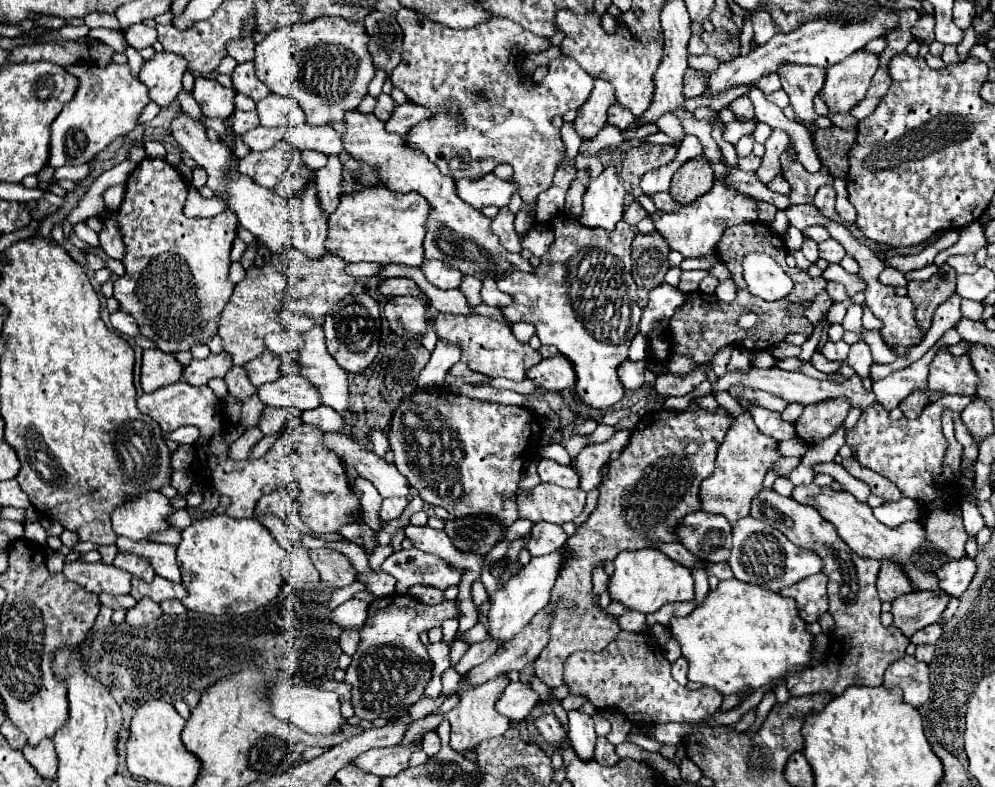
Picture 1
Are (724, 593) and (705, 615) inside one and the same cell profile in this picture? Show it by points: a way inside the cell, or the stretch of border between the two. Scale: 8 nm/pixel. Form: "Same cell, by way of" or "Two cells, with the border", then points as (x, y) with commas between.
Same cell, by way of (717, 605)

